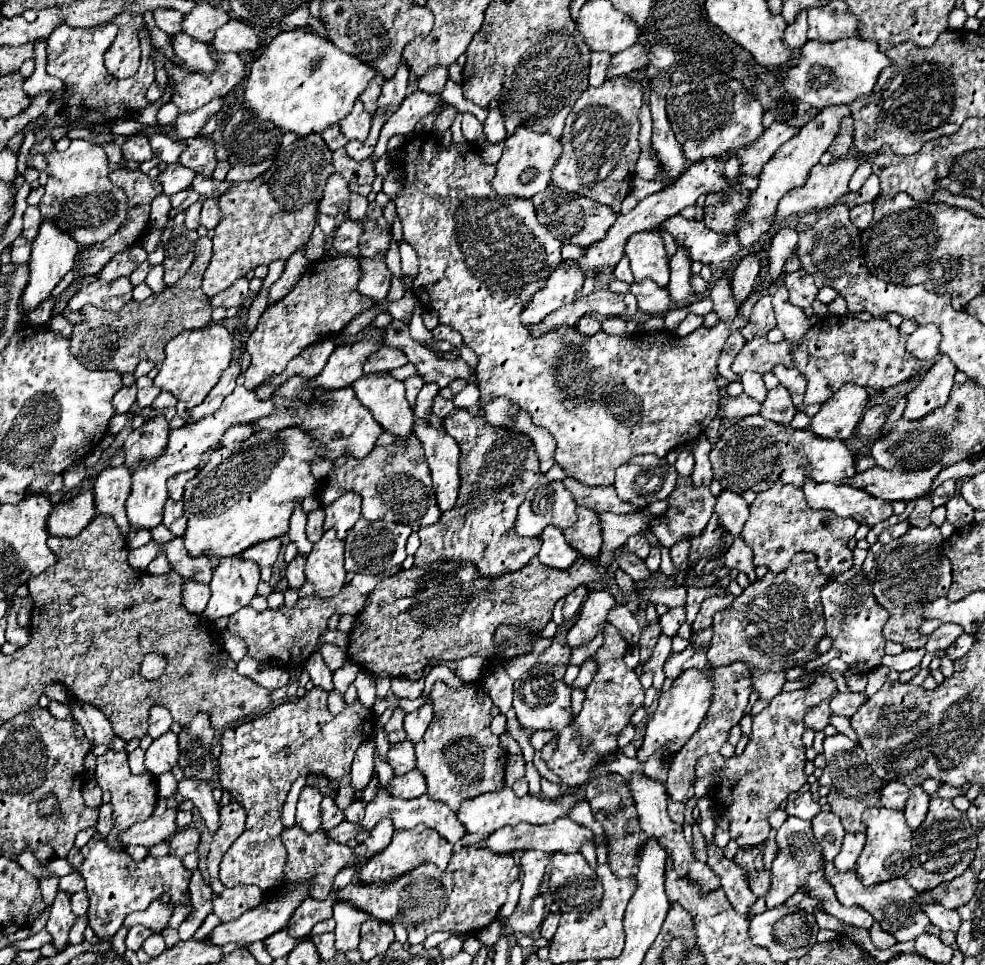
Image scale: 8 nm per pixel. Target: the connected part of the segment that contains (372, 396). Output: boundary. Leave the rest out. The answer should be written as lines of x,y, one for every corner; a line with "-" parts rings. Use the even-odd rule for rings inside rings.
369,373
359,377
351,383
357,399
371,411
371,415
383,425
387,433
395,433
397,441
409,437
413,433
413,411
405,399
405,387
403,381
397,381
395,377
387,373

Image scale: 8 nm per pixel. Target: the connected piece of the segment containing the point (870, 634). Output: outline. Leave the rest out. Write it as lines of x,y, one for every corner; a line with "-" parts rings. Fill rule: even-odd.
863,571
857,573
847,583
831,581
821,591
821,603
823,603
823,611
825,611
829,625
833,629
837,629
837,631
833,631
835,633
833,647
841,649
841,659
853,665
853,669
859,673
873,671
879,665
881,657
885,655
885,651
883,651
885,639
881,637
881,629
883,629
889,615
885,613
885,609
881,609
881,605
877,605
875,597
871,593
871,583
867,581
865,573
-
831,617
839,617
839,619
831,619

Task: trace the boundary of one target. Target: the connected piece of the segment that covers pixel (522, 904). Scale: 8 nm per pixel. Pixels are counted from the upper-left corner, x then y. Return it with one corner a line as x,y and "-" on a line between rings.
523,851
521,855
521,869
523,869
523,889
521,889
521,901
517,905
517,909
525,909
529,907
529,903
533,901
533,897
537,897
539,893
539,885
541,879
545,875
549,863
549,853
545,851

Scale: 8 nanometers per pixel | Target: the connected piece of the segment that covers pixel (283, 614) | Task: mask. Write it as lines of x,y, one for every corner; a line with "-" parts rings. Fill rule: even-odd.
393,567
381,575
355,575
353,581
343,587
343,591
339,595
335,595
333,599
321,599
313,593
313,587
309,583
305,583
299,591
299,603
295,609
279,609
279,611
263,611
263,613
257,613
253,607
243,607
239,609
237,613
233,613
229,617
229,625
227,625
227,631
233,633
233,635
239,635
241,639
245,639
245,643
249,645
249,653
251,657
259,659
259,661
269,661
273,659
273,663
277,663
279,667
285,667
285,669
291,669
291,667
299,667
307,661
307,657
315,651
321,651
327,667
331,671
337,671
339,667
343,667
345,659
347,659
347,653
345,649
341,647
335,647
335,645
323,645
319,647
317,641
321,637
321,633
327,629
327,621
331,615
343,615
343,613
351,613
351,615
357,615
359,609
361,609
361,603
365,601
365,597
369,595
369,591
373,591
373,587
385,579
385,577
391,577
395,575
397,571
401,571
403,567

